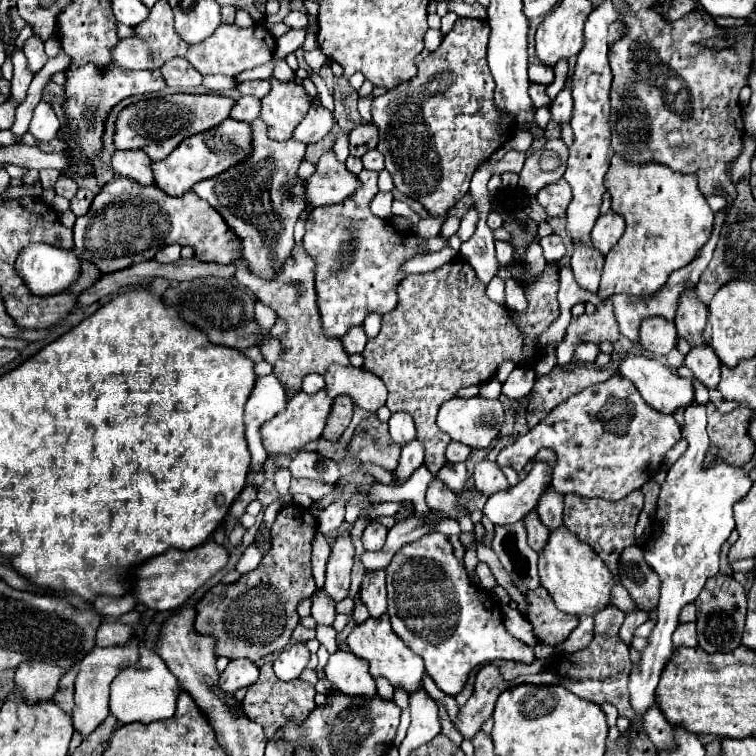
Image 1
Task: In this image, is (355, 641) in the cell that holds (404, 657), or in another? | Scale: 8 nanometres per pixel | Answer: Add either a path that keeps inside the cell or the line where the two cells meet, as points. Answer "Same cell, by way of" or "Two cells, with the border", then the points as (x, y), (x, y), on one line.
Same cell, by way of (404, 652), (363, 651)

